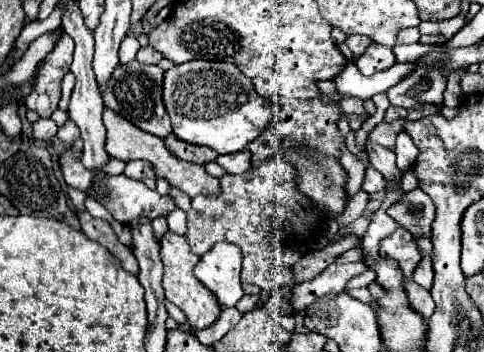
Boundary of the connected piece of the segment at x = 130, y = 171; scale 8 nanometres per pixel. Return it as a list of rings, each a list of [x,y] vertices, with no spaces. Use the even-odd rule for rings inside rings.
[[[129,161],[125,167],[125,175],[131,179],[137,179],[137,181],[143,181],[147,187],[155,187],[155,183],[157,183],[153,167],[149,167],[149,163],[145,163],[145,161]]]

